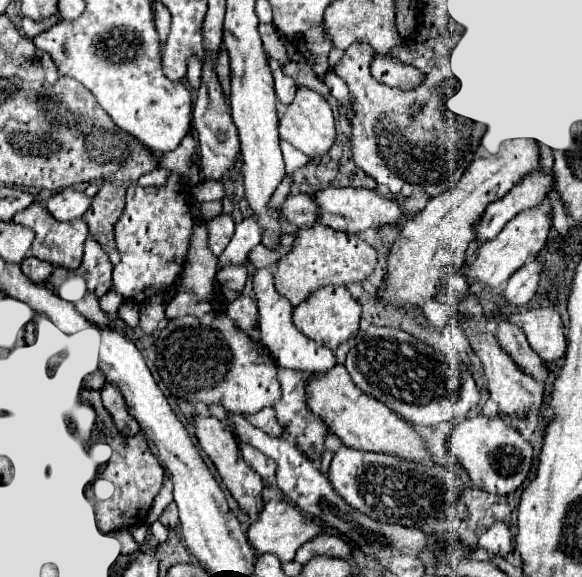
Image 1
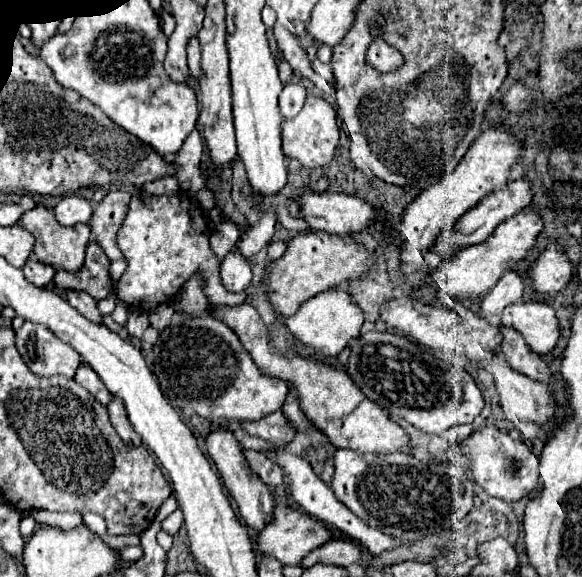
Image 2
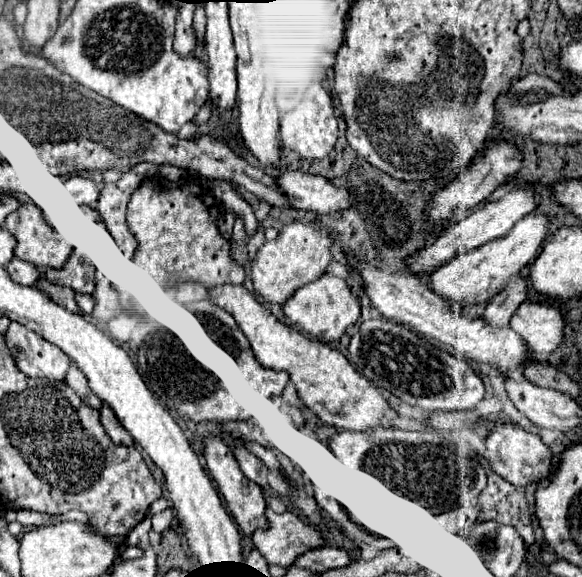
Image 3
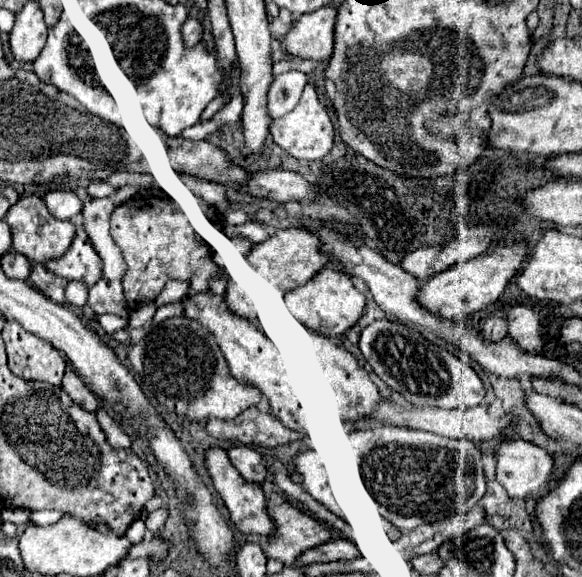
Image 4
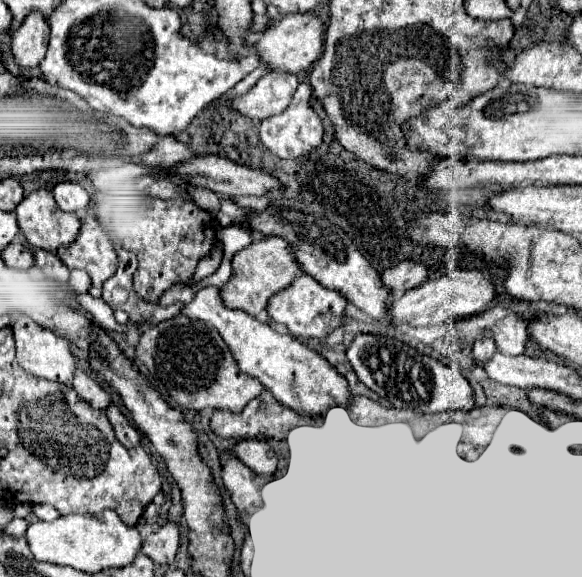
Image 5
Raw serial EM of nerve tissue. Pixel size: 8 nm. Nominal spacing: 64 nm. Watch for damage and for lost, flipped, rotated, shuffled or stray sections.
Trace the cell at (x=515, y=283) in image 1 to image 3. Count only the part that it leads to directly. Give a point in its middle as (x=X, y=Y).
(x=500, y=312)

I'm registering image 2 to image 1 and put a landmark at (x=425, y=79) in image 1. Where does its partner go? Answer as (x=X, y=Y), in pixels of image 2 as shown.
(x=421, y=72)

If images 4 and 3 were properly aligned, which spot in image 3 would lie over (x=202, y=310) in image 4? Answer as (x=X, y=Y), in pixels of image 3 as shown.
(x=219, y=297)

